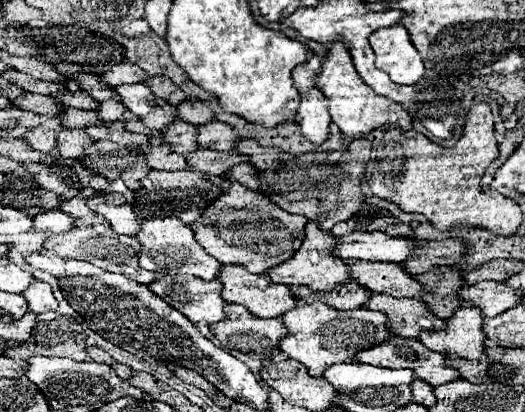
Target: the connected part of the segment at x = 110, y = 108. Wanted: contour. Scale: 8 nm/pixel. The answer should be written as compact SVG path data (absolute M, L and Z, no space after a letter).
M109 99L109 101L103 101L99 107L97 107L97 113L101 119L105 119L105 123L115 123L115 121L123 121L123 113L127 109L115 101L115 99Z

